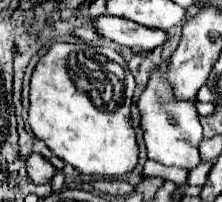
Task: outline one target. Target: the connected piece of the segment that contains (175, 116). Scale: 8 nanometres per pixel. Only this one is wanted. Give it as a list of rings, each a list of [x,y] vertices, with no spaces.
[[[161,64],[159,70],[151,74],[151,80],[139,98],[147,156],[149,160],[161,162],[165,166],[179,166],[185,170],[193,170],[201,164],[199,144],[203,140],[203,128],[199,124],[199,114],[195,106],[187,106],[185,102],[175,102],[175,98],[171,98],[171,90],[167,90],[167,82],[163,82],[165,72],[167,64]]]

